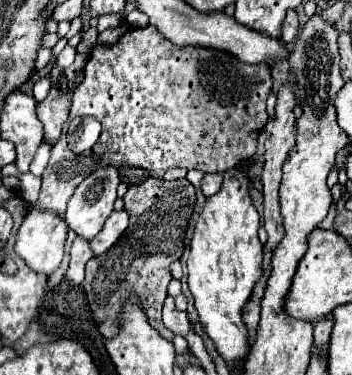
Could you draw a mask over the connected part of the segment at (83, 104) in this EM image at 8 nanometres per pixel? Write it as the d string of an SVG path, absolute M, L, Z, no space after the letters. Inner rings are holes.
M146 26L146 28L130 28L114 46L106 48L106 46L96 46L86 62L86 68L84 68L84 80L80 82L80 86L74 90L74 96L72 96L72 108L70 108L70 116L94 116L100 124L102 124L102 134L98 138L98 142L94 144L92 150L86 150L82 154L74 154L68 144L66 144L66 138L60 138L54 148L52 148L52 156L50 156L50 162L44 170L44 176L42 176L42 190L40 190L40 198L38 198L38 206L42 210L48 210L48 212L54 212L58 216L64 216L66 212L66 202L68 198L72 196L72 192L76 190L76 186L88 176L92 174L92 170L100 168L100 166L136 166L136 168L144 168L144 170L152 170L152 172L158 172L158 170L168 170L172 166L180 166L180 168L196 168L196 170L202 170L202 172L226 172L234 166L238 166L240 162L246 162L252 158L252 154L256 152L256 134L264 128L266 120L268 120L268 112L266 112L266 98L268 98L268 92L272 88L272 76L270 76L270 66L252 66L252 64L246 64L246 62L240 62L238 58L234 58L232 54L226 54L226 52L218 52L218 50L208 50L208 48L194 48L194 46L188 46L188 48L178 48L174 46L170 40L166 40L154 26ZM204 132L210 132L210 138L204 138Z

